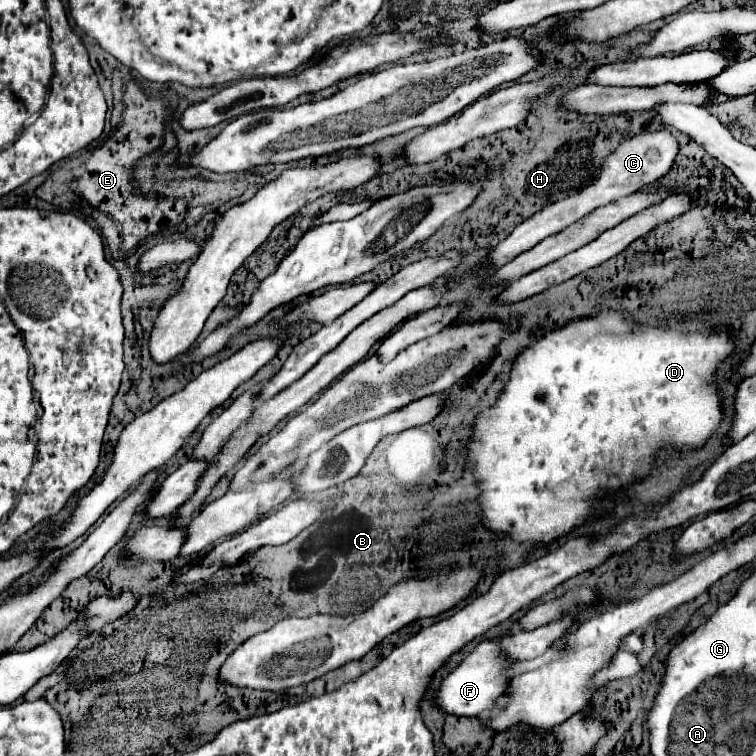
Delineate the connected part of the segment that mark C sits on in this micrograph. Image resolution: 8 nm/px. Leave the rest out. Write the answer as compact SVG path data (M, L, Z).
M659 130L659 132L647 132L647 134L637 134L629 140L625 140L623 144L617 146L617 150L611 154L611 158L607 158L603 162L603 170L601 176L585 190L581 190L579 194L559 200L547 208L543 208L541 212L537 212L533 218L529 218L527 222L521 222L501 244L497 244L489 254L487 254L487 264L491 268L501 268L503 264L511 262L515 256L531 250L535 244L539 244L543 238L553 236L557 232L561 232L563 228L567 228L569 224L581 220L585 214L589 214L591 210L613 202L615 198L623 198L627 194L633 194L635 190L643 188L649 182L659 180L661 176L667 174L667 170L671 168L675 156L679 152L679 144L677 140L667 132L667 130Z

